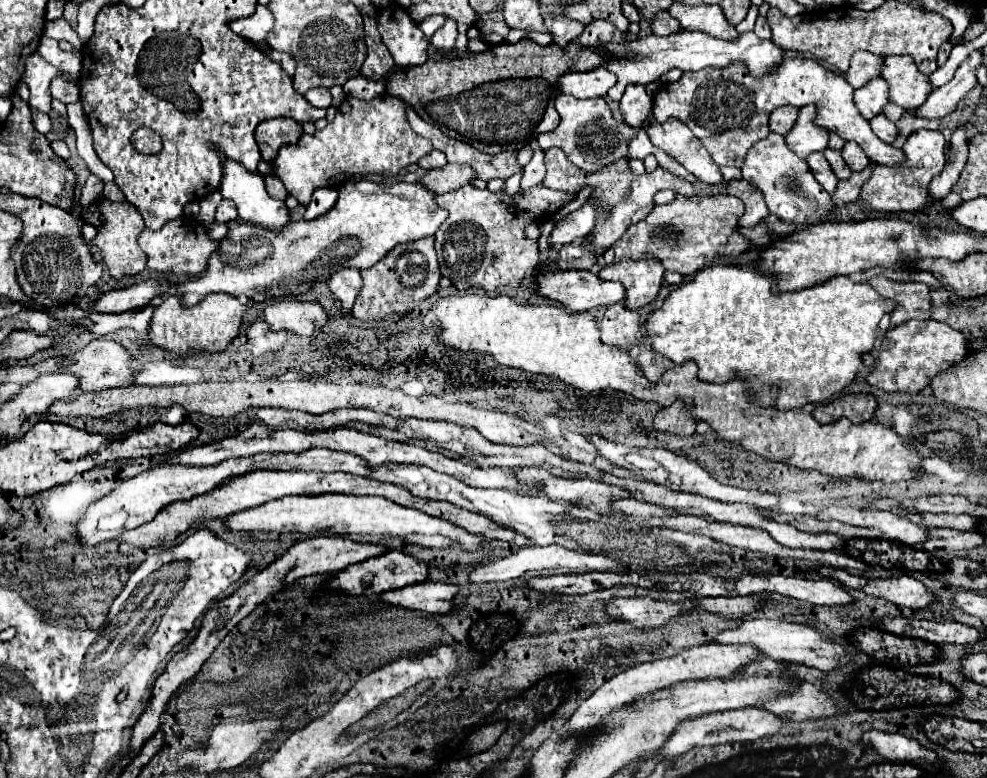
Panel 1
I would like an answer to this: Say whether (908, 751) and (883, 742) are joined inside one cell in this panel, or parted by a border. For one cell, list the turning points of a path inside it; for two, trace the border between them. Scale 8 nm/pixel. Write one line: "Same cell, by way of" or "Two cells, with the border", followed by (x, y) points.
Same cell, by way of (907, 750)

